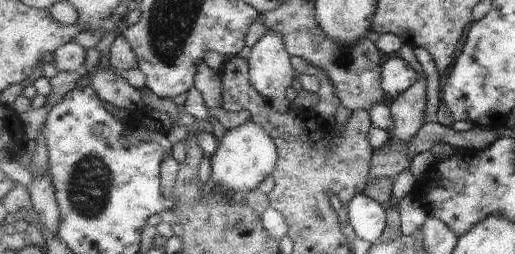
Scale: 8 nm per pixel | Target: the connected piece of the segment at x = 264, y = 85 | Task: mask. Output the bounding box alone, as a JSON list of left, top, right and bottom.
[248,30,298,112]

